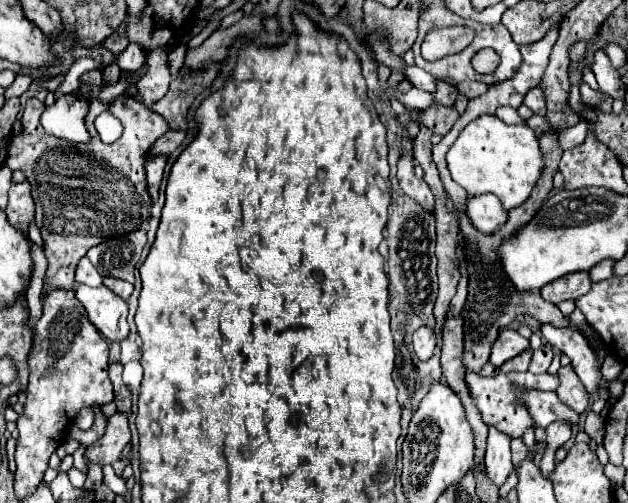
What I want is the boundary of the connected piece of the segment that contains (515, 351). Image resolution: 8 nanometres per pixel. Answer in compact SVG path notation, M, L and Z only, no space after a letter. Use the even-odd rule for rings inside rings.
M504 328L496 342L492 344L492 354L490 354L490 362L494 366L502 366L506 360L518 356L520 352L524 352L528 348L528 340L522 338L516 330L510 330L510 328Z

